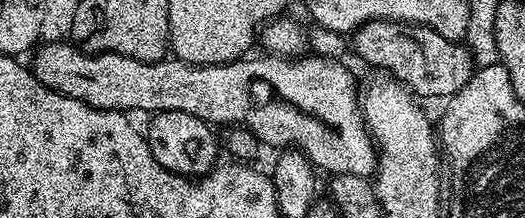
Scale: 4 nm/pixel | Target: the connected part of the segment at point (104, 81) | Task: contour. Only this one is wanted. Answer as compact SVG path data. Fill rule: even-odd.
M68 41L65 42L38 45L32 55L33 74L48 90L58 90L60 94L78 98L96 110L191 112L191 116L199 116L218 127L242 126L256 136L258 143L264 145L266 142L276 148L300 148L318 171L326 170L329 176L354 174L369 178L377 169L377 152L365 124L362 103L359 101L359 86L357 90L352 72L340 66L333 58L264 56L227 60L218 66L188 66L184 60L144 62L122 54L87 54Z

